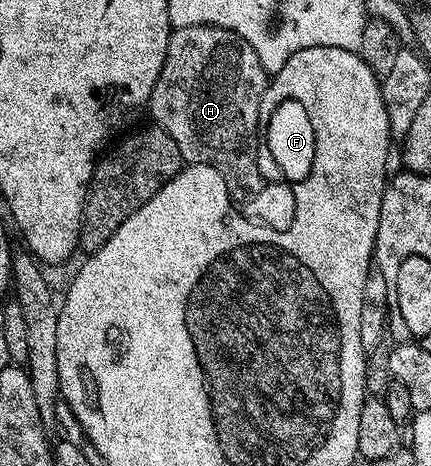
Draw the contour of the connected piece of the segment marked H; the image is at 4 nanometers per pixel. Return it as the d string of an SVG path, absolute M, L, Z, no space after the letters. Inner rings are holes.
M193 25L192 27L184 27L183 29L174 29L171 32L170 42L168 43L168 55L164 59L164 67L156 79L156 87L152 87L152 95L148 102L148 110L150 109L151 115L154 116L153 124L157 128L164 130L173 139L186 165L211 165L220 171L220 175L228 187L230 200L234 202L235 209L250 209L253 206L253 201L257 197L261 198L263 196L262 188L268 179L267 174L262 173L258 166L258 126L264 112L262 96L264 95L267 84L268 74L265 67L260 63L256 51L252 51L252 47L243 37L227 29L221 29L218 25Z

